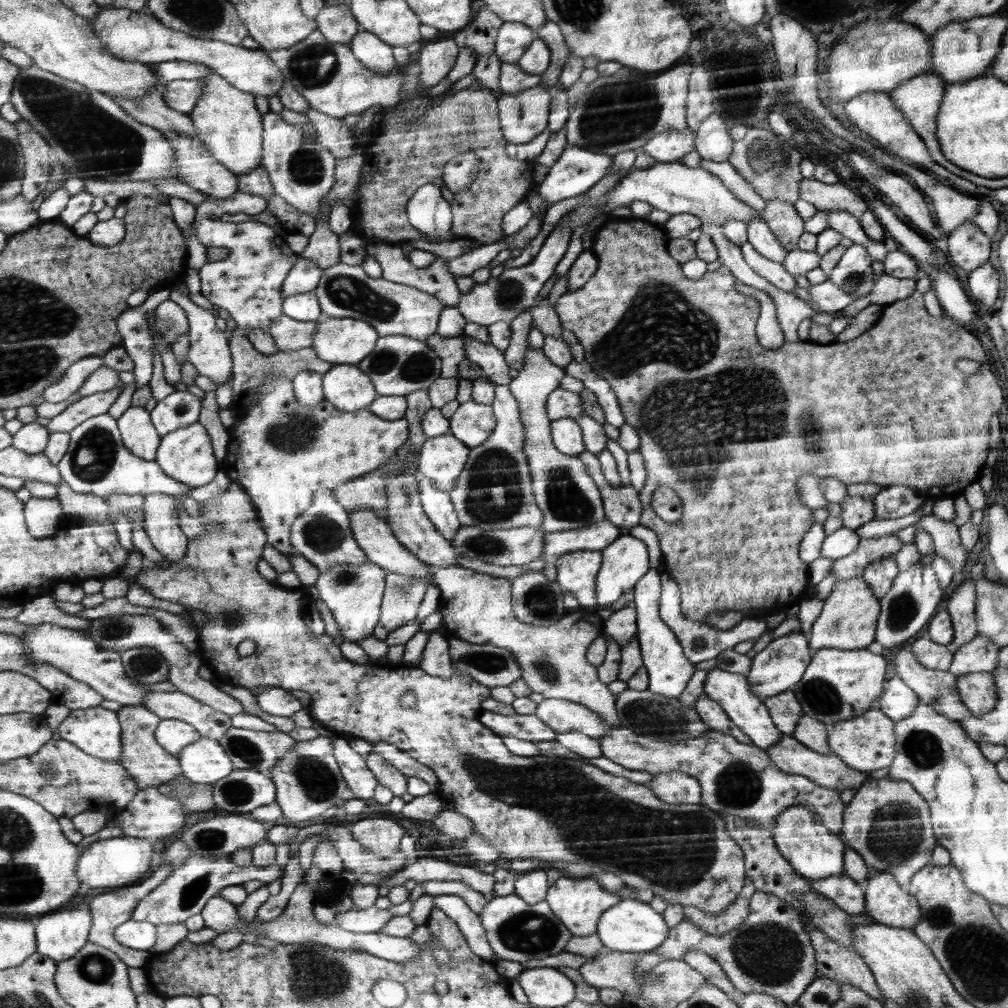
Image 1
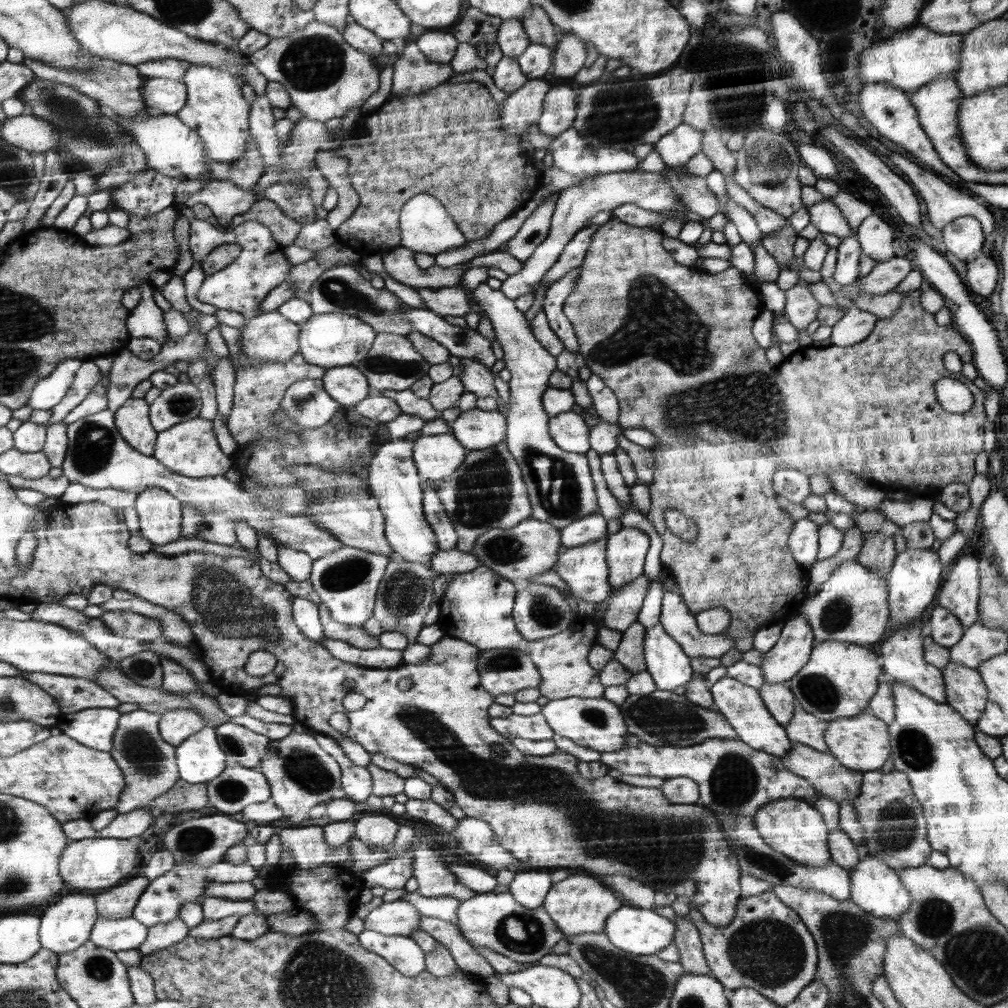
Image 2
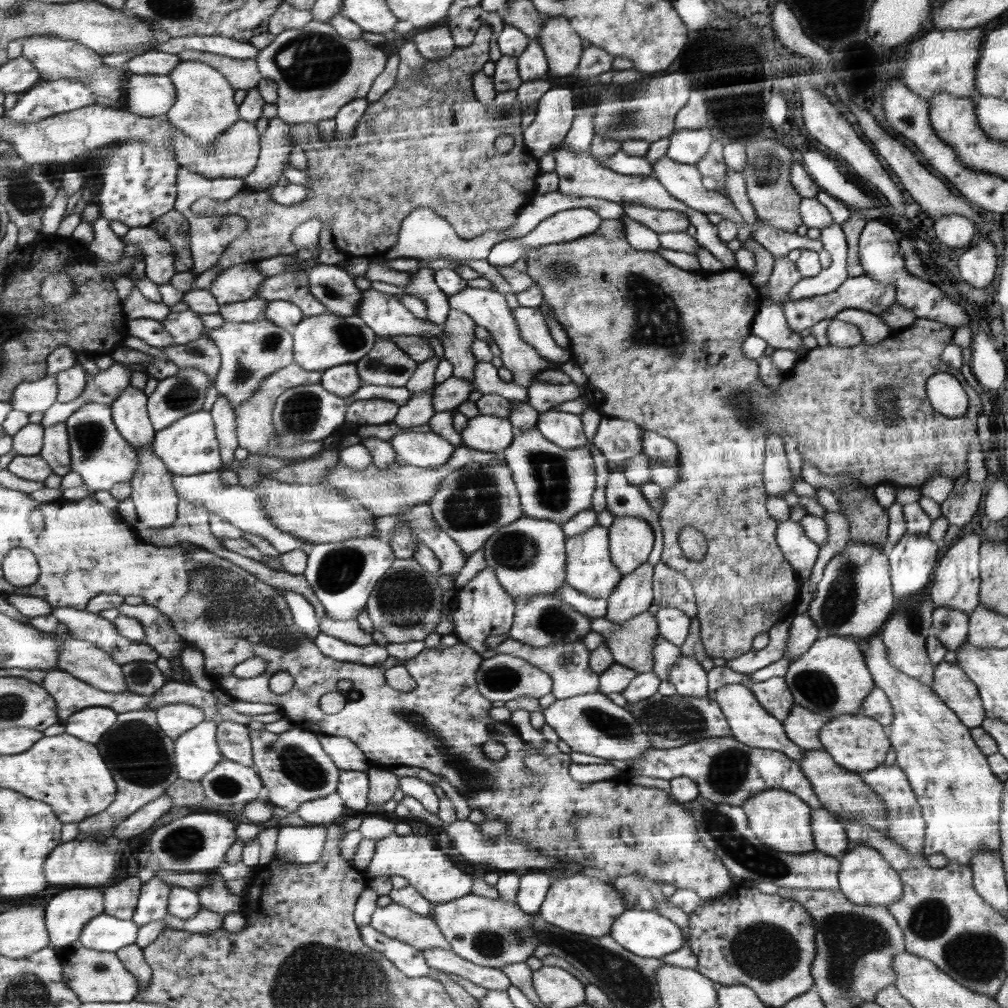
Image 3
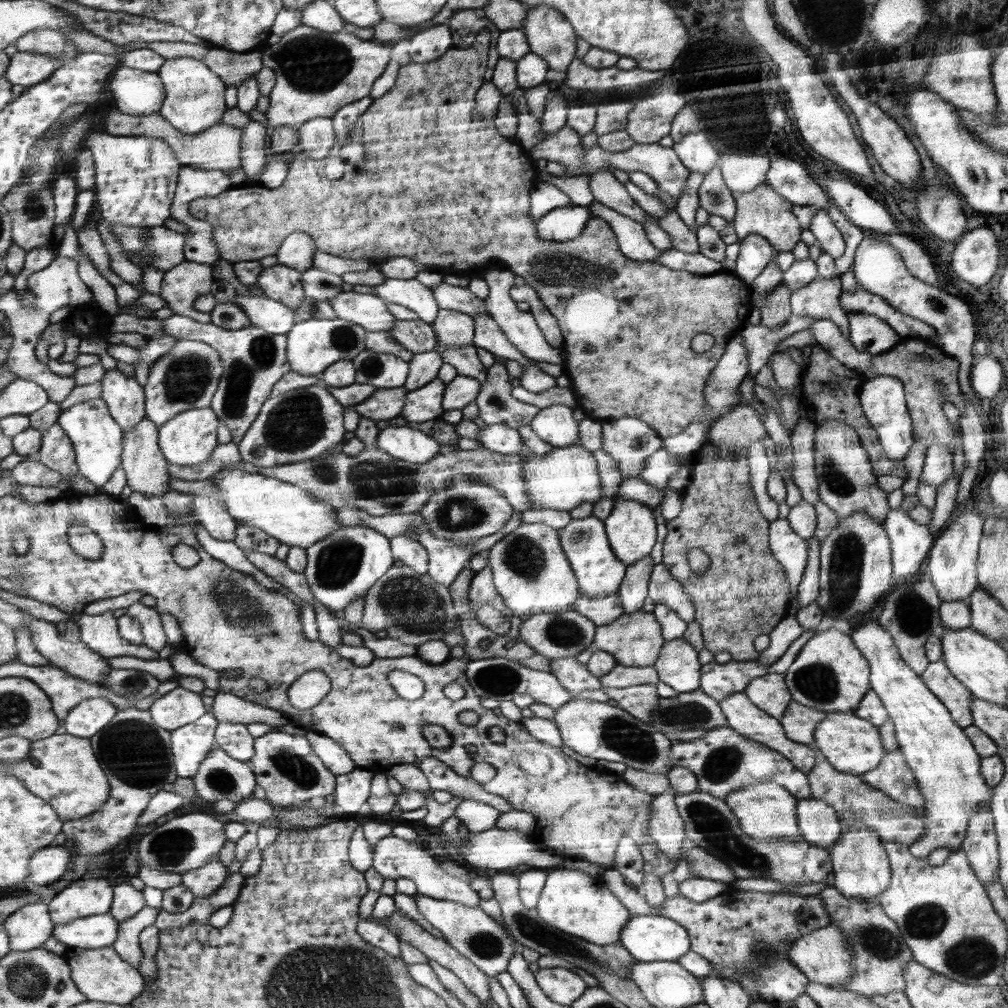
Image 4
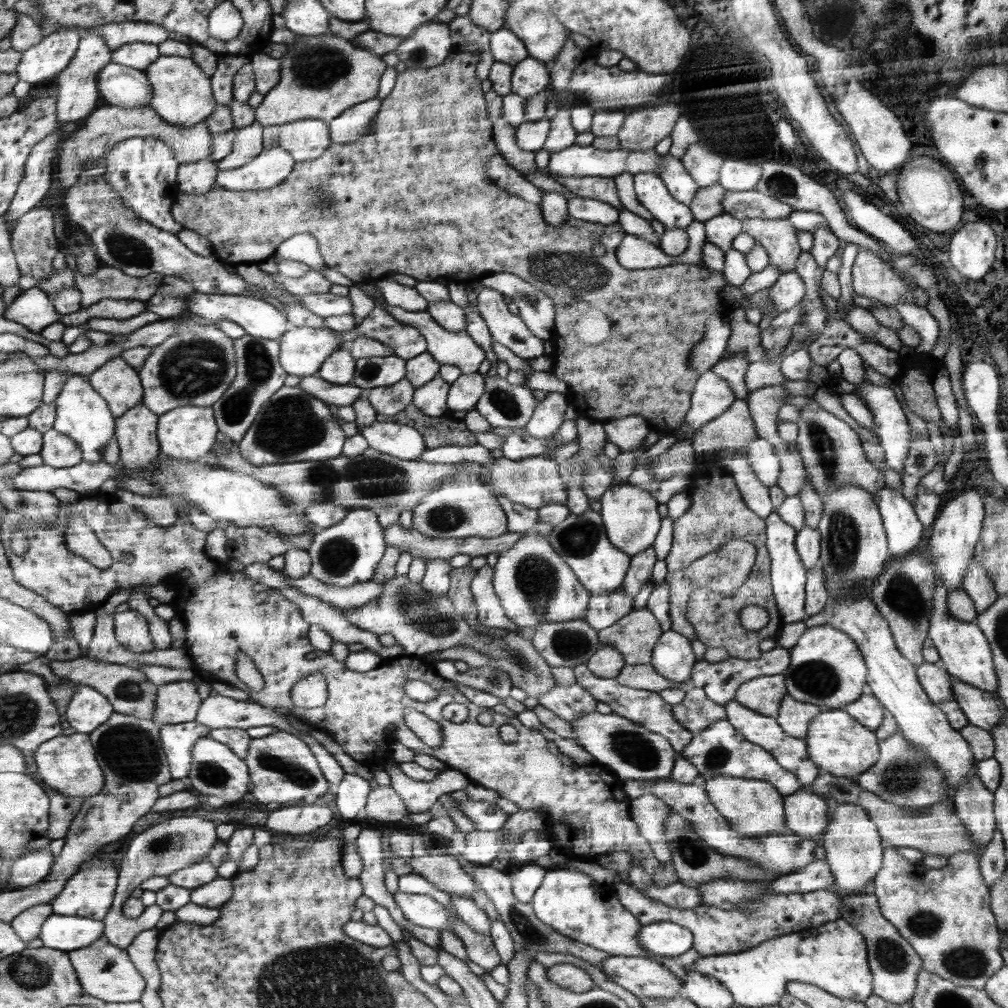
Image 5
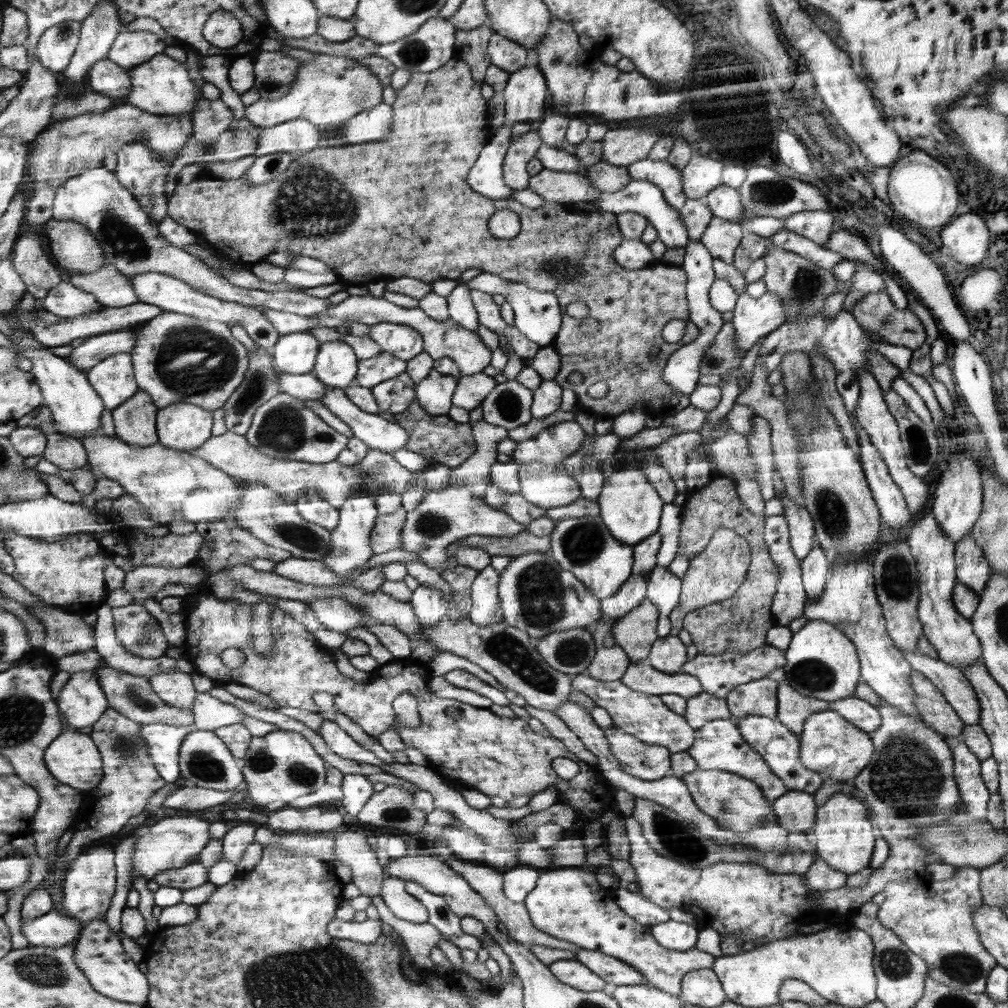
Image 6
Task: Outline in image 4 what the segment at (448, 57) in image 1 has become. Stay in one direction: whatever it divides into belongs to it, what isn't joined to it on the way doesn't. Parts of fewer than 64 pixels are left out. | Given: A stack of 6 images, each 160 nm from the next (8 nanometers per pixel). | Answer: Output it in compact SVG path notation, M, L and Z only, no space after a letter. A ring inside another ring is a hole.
M447 23L434 25L408 39L408 54L412 63L426 64L437 60L452 46L452 37Z

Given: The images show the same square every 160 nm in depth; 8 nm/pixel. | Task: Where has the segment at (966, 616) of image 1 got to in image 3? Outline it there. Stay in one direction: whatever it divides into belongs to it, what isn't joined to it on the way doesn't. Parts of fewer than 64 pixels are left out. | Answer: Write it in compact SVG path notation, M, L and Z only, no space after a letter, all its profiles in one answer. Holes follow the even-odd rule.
M962 533L960 539L955 539L954 544L948 547L942 554L941 562L938 562L934 570L934 582L930 588L930 598L936 608L950 607L963 610L970 614L978 607L978 588L981 579L978 576L978 548L980 548L980 536L976 533Z

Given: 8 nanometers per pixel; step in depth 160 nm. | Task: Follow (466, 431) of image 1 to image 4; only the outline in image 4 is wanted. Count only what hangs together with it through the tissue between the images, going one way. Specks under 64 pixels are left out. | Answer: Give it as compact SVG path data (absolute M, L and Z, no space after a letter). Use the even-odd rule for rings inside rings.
M504 424L486 425L476 440L482 447L500 454L520 453L526 445L520 430Z

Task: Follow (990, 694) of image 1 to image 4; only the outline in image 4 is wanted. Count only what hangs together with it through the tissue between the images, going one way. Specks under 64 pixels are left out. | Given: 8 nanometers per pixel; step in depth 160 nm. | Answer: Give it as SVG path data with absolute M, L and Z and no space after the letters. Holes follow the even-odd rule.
M943 659L929 662L928 668L920 674L925 685L952 712L954 722L963 728L973 725L973 693L959 679L950 674Z

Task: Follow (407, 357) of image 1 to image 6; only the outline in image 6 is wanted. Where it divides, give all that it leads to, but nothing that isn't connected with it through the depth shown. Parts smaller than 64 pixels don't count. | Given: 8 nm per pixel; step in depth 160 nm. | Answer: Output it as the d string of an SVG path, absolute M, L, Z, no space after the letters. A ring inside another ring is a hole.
M381 351L380 354L369 359L360 360L360 368L357 370L357 378L349 386L352 385L372 388L372 386L380 385L381 382L389 381L390 378L401 377L408 369L408 362L404 359L398 358L393 354Z

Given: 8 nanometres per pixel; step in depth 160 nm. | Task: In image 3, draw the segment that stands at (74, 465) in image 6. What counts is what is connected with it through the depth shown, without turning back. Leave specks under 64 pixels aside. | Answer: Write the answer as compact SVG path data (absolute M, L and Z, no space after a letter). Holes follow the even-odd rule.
M67 422L49 426L45 430L45 445L41 455L63 476L73 471L73 450Z

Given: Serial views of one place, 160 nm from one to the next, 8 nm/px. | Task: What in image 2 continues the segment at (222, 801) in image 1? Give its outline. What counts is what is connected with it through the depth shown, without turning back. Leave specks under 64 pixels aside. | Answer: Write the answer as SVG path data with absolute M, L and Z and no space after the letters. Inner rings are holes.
M228 764L225 772L208 781L207 786L210 804L226 814L242 812L242 809L272 797L272 787L265 774L258 768L241 764Z

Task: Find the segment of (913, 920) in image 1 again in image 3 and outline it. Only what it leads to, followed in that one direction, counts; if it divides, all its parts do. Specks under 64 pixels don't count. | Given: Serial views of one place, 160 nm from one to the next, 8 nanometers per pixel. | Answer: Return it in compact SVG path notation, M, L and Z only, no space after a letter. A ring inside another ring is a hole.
M866 845L851 846L840 858L838 871L839 890L850 902L859 905L890 906L900 900L904 893L904 883L897 870L890 866L884 855L874 847Z

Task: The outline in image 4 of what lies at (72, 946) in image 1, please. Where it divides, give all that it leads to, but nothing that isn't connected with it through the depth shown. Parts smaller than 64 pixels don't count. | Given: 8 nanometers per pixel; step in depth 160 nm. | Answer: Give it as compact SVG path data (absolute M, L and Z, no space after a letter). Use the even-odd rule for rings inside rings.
M85 875L57 893L50 906L56 926L92 915L111 913L115 886L102 876Z

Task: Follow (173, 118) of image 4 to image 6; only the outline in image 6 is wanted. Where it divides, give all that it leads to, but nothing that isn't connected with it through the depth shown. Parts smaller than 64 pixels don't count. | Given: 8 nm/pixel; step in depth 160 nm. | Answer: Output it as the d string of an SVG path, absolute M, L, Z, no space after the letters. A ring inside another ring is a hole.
M163 52L128 69L128 75L130 75L130 92L123 102L140 107L142 111L148 111L150 114L177 117L188 114L192 116L196 100L202 96L196 83L192 83L185 65L166 56Z

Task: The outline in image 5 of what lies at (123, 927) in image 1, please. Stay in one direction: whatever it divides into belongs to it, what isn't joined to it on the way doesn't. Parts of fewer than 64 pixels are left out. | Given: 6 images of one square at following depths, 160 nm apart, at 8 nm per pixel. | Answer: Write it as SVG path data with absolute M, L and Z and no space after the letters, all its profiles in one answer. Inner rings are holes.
M54 913L46 919L42 930L45 949L74 951L94 945L106 935L106 923L96 918Z

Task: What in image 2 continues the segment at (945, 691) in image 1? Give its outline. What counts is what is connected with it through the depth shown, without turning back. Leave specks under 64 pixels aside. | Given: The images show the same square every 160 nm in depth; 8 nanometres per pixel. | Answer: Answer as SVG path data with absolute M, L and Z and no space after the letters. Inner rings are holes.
M918 623L902 626L888 640L884 638L879 657L886 674L890 674L896 681L912 685L922 694L928 695L936 702L944 704L946 703L944 672L941 670L941 667L934 666L926 661L924 657L925 630L923 630L921 625L921 623Z

